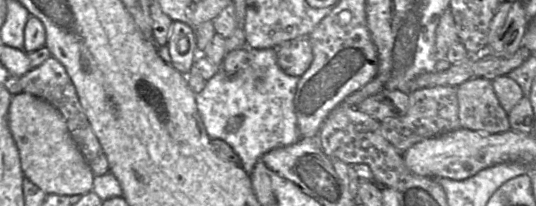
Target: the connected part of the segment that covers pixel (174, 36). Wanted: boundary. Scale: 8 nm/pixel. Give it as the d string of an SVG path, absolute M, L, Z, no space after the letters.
M173 21L167 47L171 65L187 76L198 57L197 40L192 27L184 22Z

